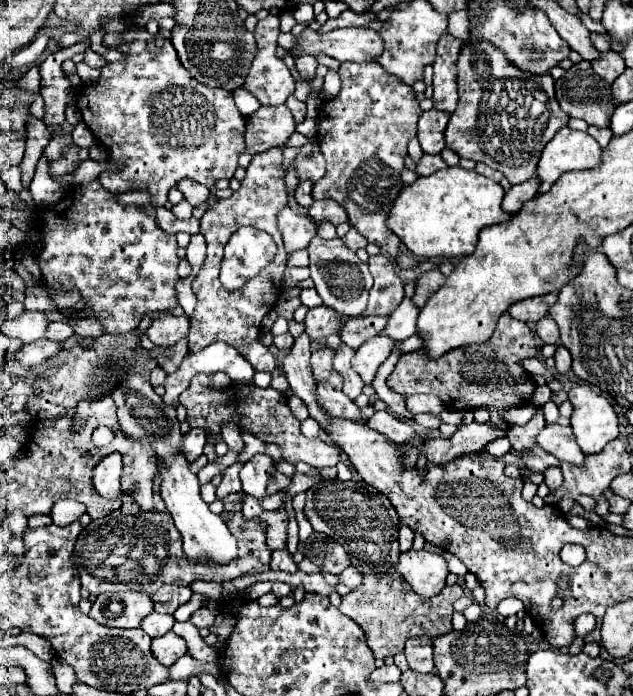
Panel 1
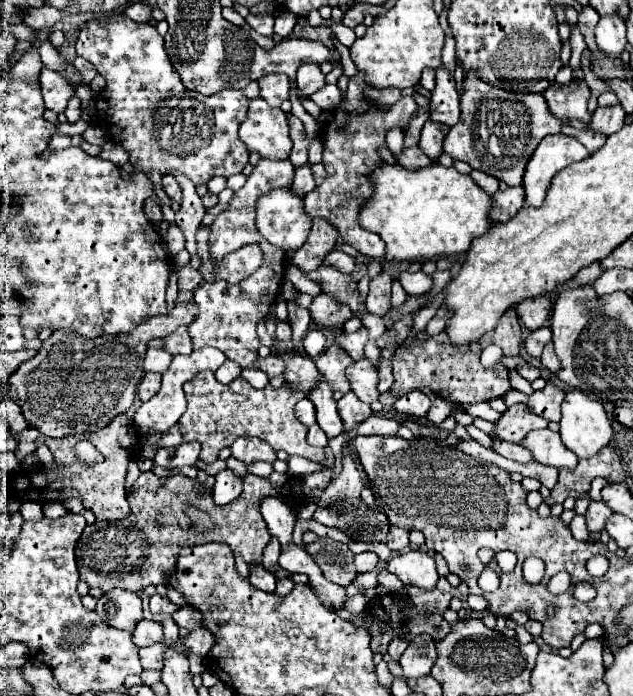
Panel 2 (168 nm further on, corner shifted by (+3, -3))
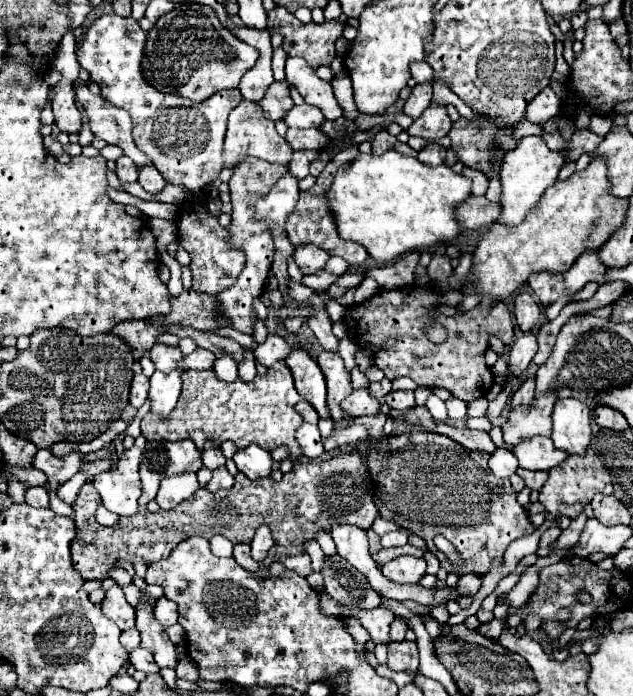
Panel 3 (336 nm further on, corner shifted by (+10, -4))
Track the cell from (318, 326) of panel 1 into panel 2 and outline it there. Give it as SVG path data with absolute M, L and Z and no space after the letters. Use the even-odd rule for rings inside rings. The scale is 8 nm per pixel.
M319 293L313 299L313 303L309 307L309 313L313 317L313 323L323 331L337 331L351 317L351 311L345 305L337 303L335 299L331 299L323 293Z

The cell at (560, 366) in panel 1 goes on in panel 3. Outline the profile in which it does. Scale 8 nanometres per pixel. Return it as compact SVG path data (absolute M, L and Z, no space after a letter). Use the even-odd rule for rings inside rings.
M558 316L556 320L546 322L546 324L540 326L540 330L536 334L536 338L538 338L538 352L536 352L534 360L532 360L536 366L542 366L548 360L548 356L552 354L554 340L556 340L556 336L558 336L558 332L560 332L560 328L562 328L564 322L566 322L566 318Z

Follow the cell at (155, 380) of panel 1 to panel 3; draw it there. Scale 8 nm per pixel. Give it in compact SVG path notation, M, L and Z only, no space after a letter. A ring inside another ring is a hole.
M144 374L134 376L132 380L132 390L130 390L130 404L134 408L140 408L148 398L148 378Z

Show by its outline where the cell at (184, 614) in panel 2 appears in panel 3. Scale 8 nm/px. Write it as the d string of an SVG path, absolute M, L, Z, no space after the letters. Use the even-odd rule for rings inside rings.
M164 596L156 600L154 614L156 614L156 620L158 620L164 628L168 628L168 626L172 626L172 624L178 622L178 608L176 608L176 604L170 602L170 600L164 598Z

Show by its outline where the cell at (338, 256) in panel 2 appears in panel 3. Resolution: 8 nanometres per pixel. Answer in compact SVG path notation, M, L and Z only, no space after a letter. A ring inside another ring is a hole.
M320 270L320 272L312 274L312 276L304 276L302 284L304 284L304 286L308 286L308 288L312 288L314 292L318 292L318 290L328 290L328 288L330 288L330 284L334 284L336 280L338 280L338 276L328 274L326 270Z

